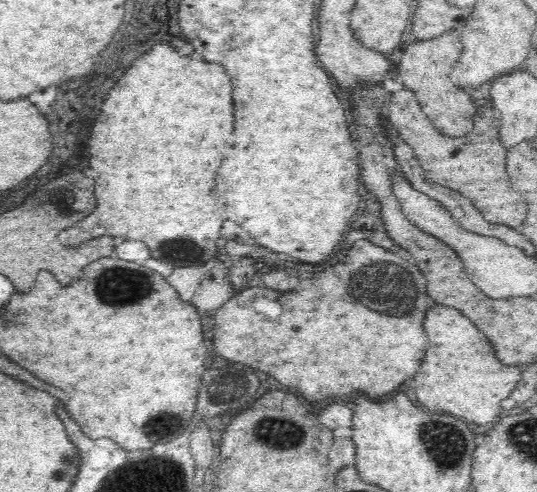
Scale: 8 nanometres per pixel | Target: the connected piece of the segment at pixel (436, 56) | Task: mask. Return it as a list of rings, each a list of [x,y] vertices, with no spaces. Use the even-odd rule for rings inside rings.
[[[457,29],[442,32],[430,40],[418,40],[399,53],[400,64],[394,64],[394,73],[403,80],[404,88],[414,91],[424,114],[440,133],[452,136],[464,136],[472,130],[476,106],[468,92],[454,86],[451,81],[452,68],[459,59],[462,50],[461,33]]]

